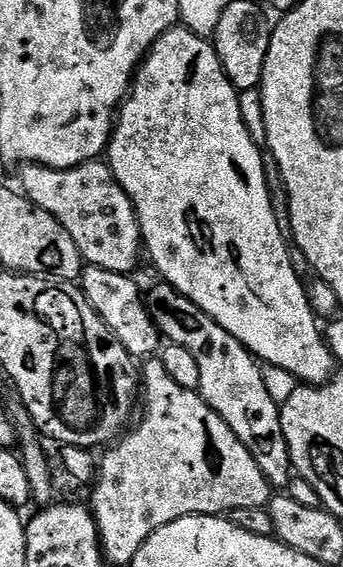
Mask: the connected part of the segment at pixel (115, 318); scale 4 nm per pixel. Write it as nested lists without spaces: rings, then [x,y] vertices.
[[[87,266],[86,269],[84,269],[81,274],[81,283],[83,282],[82,297],[85,299],[85,301],[89,303],[89,305],[91,306],[91,309],[94,310],[96,318],[98,318],[99,321],[102,322],[103,325],[107,327],[111,337],[114,338],[115,341],[118,342],[119,345],[123,347],[123,351],[126,354],[130,354],[132,359],[139,360],[139,358],[143,358],[143,357],[144,357],[143,359],[146,359],[148,356],[151,356],[151,355],[146,356],[146,354],[153,353],[155,349],[156,349],[155,350],[155,353],[156,353],[156,351],[160,349],[161,335],[158,328],[156,328],[155,326],[155,322],[151,318],[151,313],[147,311],[147,304],[146,304],[144,295],[141,293],[141,290],[139,294],[139,286],[137,283],[134,282],[135,280],[136,279],[134,277],[131,277],[125,274],[118,274],[117,272],[109,272],[105,268],[97,268],[96,266]]]

